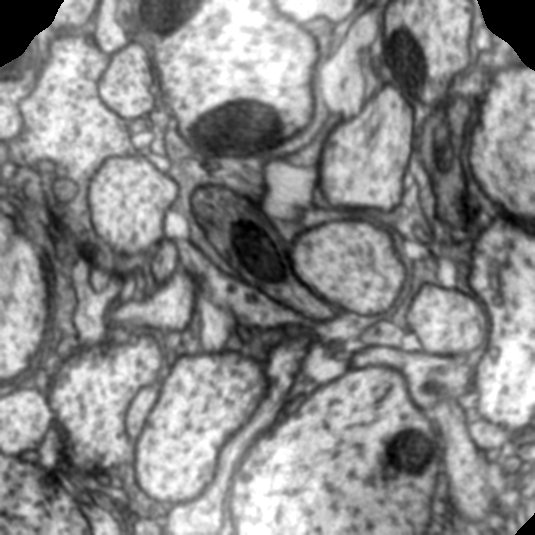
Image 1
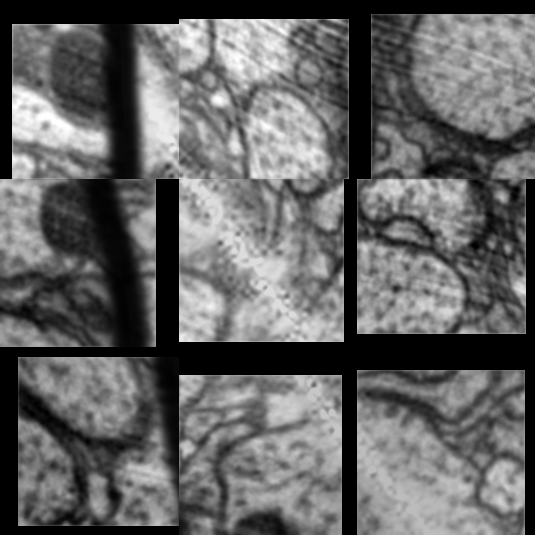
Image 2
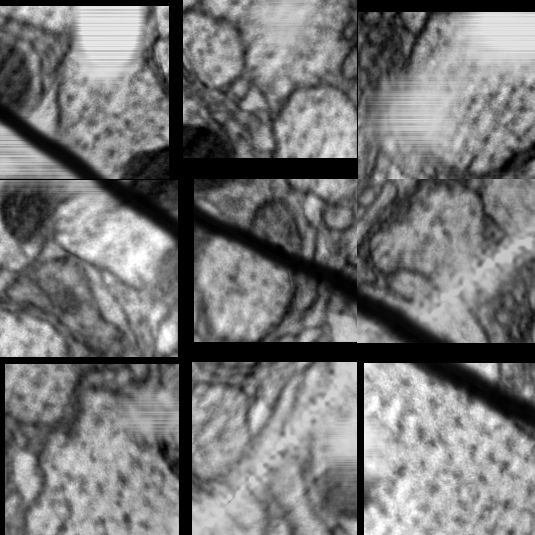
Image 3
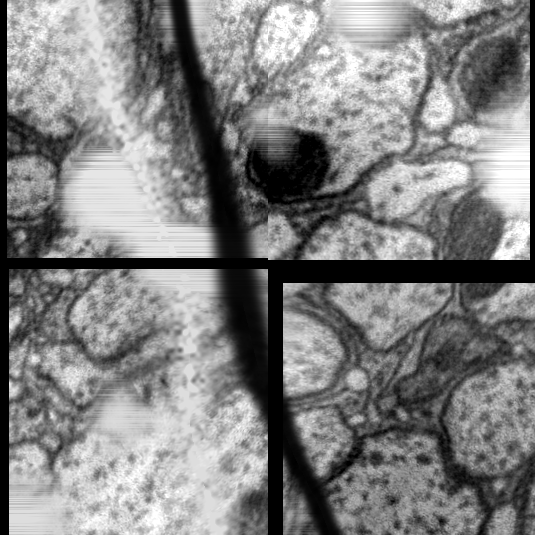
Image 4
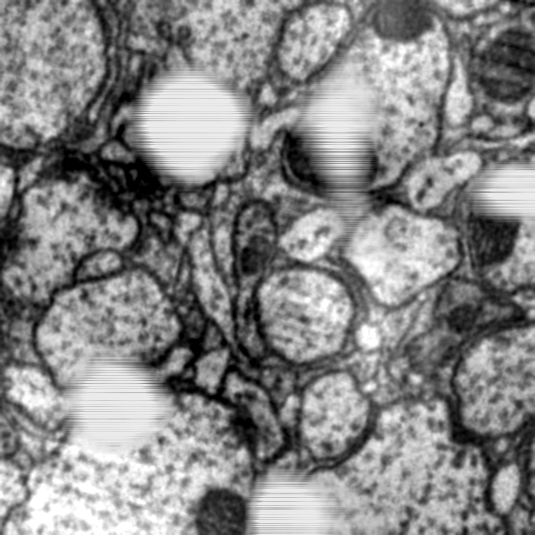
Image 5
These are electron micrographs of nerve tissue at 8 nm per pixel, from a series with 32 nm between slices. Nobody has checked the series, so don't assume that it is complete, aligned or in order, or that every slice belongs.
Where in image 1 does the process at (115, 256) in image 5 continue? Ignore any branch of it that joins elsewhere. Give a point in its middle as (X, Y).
(140, 407)

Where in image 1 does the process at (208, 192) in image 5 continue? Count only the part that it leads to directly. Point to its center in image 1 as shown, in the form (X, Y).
(166, 259)

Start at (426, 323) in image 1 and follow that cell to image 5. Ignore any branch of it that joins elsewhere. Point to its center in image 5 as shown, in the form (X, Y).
(332, 416)

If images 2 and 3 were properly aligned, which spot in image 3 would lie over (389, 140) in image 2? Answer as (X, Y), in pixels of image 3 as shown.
(386, 174)

